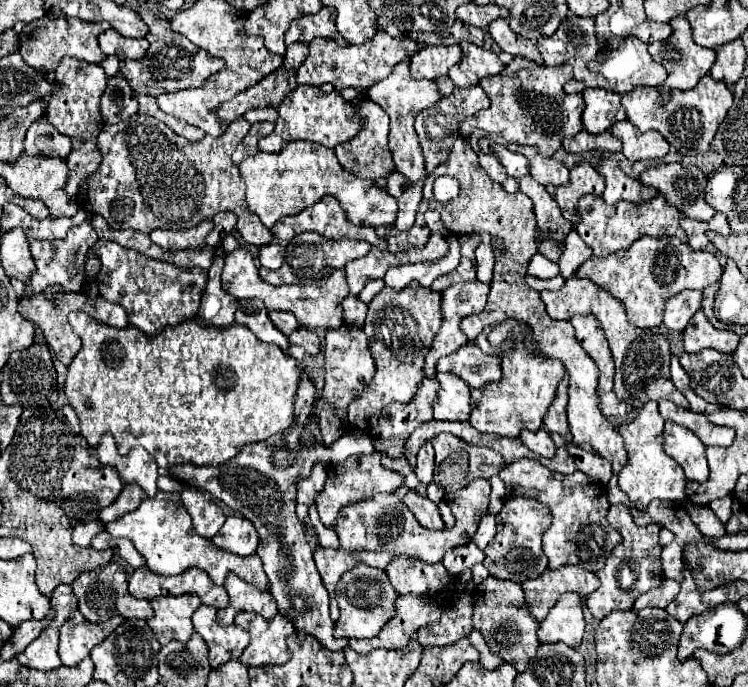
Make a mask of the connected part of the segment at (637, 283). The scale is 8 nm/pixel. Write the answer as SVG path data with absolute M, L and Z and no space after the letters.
M640 237L630 249L612 253L610 257L592 257L576 271L578 277L586 277L612 297L620 299L626 307L628 321L652 329L662 325L664 303L684 289L706 289L722 277L722 267L718 259L708 251L694 251L690 245L682 243L676 237Z

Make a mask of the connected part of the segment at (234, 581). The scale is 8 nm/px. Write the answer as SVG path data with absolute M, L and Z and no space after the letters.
M236 573L226 575L224 587L230 595L230 605L218 611L218 621L222 621L222 625L232 623L238 611L252 611L262 615L264 619L272 619L278 613L274 599L270 597L270 591L258 591L254 585L242 581Z

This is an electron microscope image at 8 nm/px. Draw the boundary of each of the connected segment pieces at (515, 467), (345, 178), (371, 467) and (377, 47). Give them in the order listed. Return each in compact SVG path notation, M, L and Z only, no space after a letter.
M520 459L502 469L500 479L506 485L506 497L532 497L544 503L552 513L552 525L544 531L544 553L548 557L548 567L558 569L562 565L576 565L584 571L598 573L610 551L622 541L622 535L610 527L606 513L610 503L606 501L606 489L592 481L586 473L576 471L572 475L558 475L544 467L536 459Z
M288 141L282 151L274 155L258 151L240 163L240 173L248 185L246 201L250 211L256 213L268 229L272 229L280 217L296 215L326 195L332 195L340 201L354 225L380 227L396 221L398 205L392 195L378 187L376 181L360 179L344 171L332 149L314 145L312 141Z
M376 451L370 455L350 455L346 461L328 465L326 469L328 469L326 485L324 485L322 493L318 493L314 499L318 513L320 513L320 519L326 527L334 527L336 515L340 513L342 507L356 503L356 501L362 501L362 499L370 499L376 493L394 493L398 487L404 485L404 475L390 471L390 469L384 469L380 465L380 453L376 453Z
M378 31L364 45L346 45L346 47L340 47L338 43L334 43L328 37L318 37L318 39L314 39L308 45L308 49L310 49L310 55L306 57L306 61L296 71L296 81L300 85L314 85L314 87L330 83L330 85L334 85L336 91L342 91L346 87L368 89L374 83L386 79L390 75L392 67L398 61L402 61L402 57L406 57L406 53L414 55L418 51L418 43L408 39L408 49L406 49L406 39L396 39L396 37L390 37L384 31Z

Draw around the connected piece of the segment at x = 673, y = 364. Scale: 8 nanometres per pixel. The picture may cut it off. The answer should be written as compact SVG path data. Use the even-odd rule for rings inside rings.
M672 355L672 361L670 361L670 371L672 371L672 383L678 387L678 391L688 391L690 389L690 379L686 375L686 371L680 367L680 361L678 361L678 355Z

